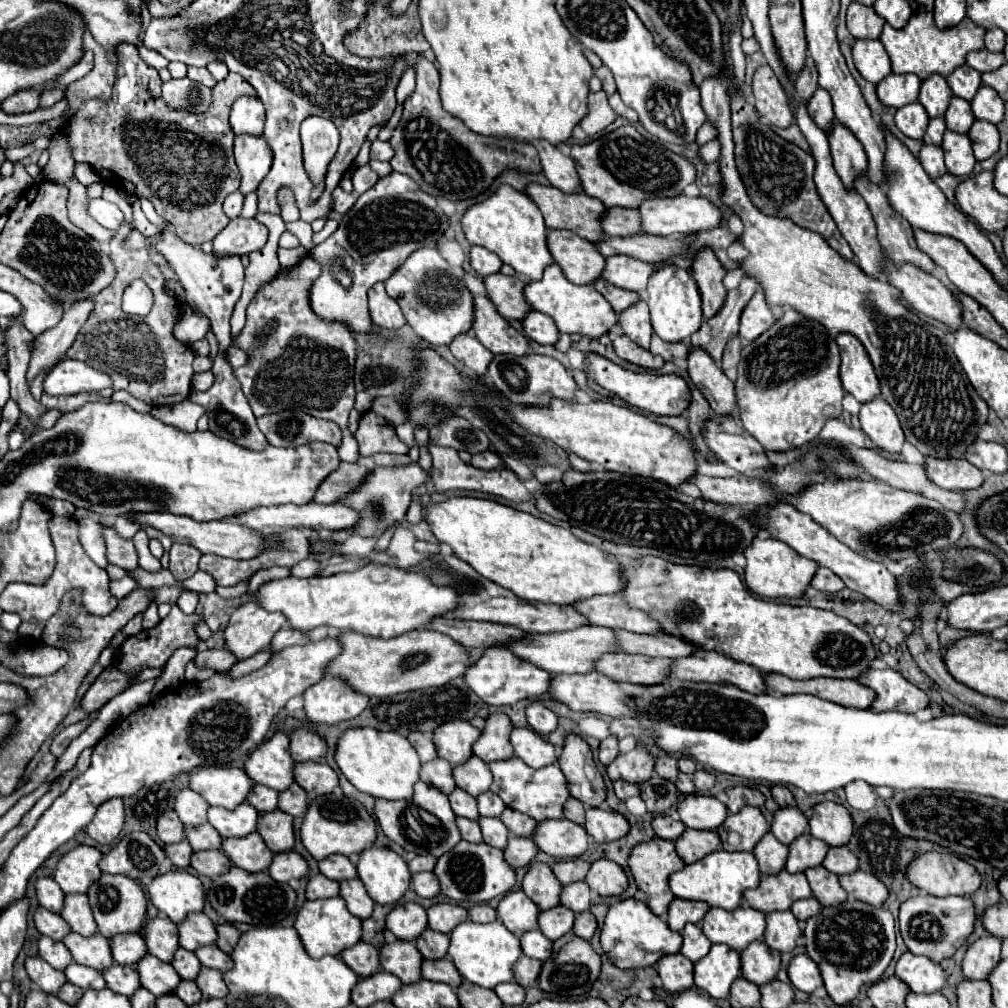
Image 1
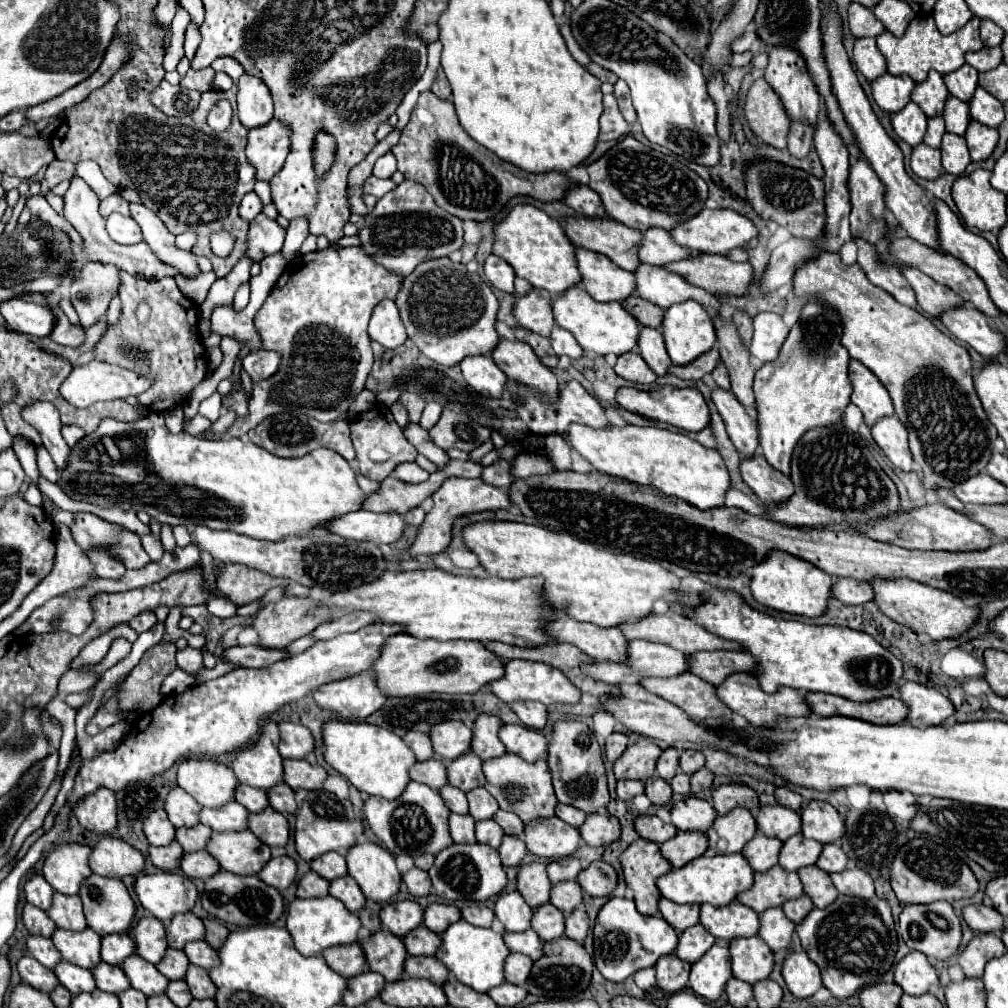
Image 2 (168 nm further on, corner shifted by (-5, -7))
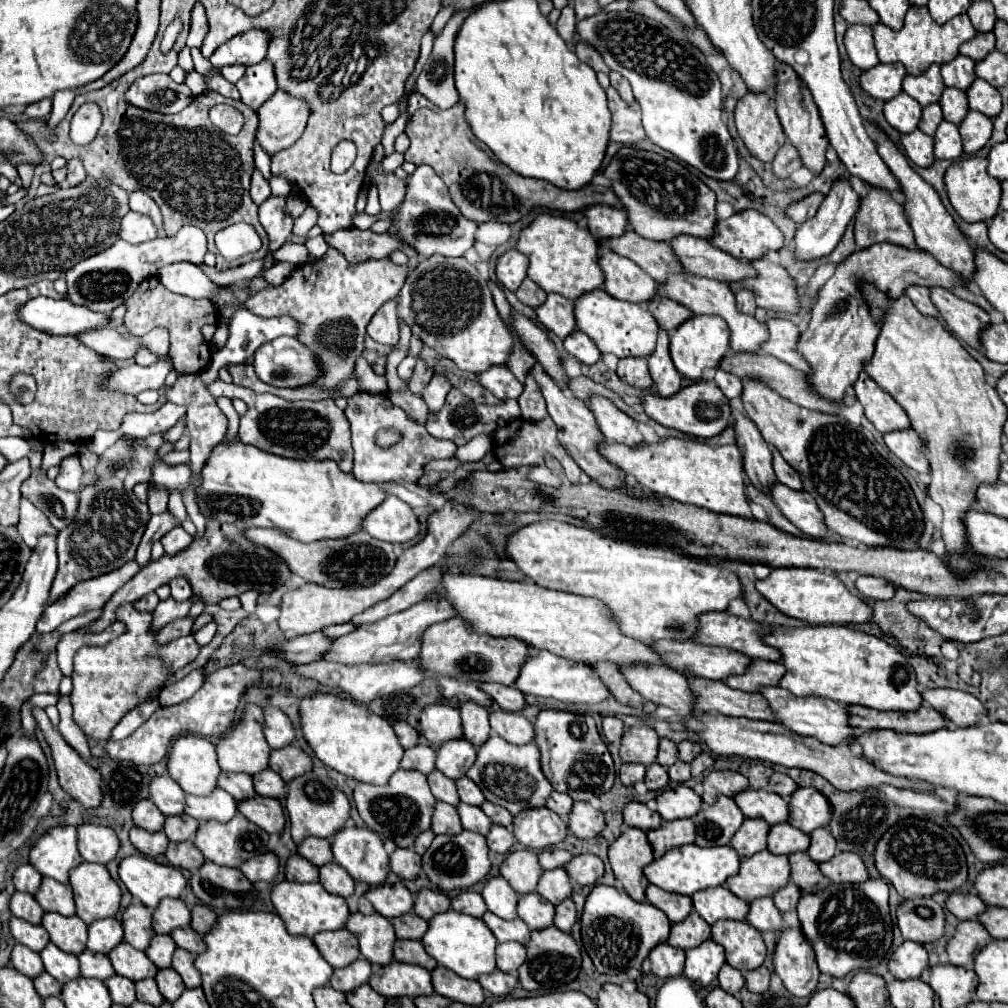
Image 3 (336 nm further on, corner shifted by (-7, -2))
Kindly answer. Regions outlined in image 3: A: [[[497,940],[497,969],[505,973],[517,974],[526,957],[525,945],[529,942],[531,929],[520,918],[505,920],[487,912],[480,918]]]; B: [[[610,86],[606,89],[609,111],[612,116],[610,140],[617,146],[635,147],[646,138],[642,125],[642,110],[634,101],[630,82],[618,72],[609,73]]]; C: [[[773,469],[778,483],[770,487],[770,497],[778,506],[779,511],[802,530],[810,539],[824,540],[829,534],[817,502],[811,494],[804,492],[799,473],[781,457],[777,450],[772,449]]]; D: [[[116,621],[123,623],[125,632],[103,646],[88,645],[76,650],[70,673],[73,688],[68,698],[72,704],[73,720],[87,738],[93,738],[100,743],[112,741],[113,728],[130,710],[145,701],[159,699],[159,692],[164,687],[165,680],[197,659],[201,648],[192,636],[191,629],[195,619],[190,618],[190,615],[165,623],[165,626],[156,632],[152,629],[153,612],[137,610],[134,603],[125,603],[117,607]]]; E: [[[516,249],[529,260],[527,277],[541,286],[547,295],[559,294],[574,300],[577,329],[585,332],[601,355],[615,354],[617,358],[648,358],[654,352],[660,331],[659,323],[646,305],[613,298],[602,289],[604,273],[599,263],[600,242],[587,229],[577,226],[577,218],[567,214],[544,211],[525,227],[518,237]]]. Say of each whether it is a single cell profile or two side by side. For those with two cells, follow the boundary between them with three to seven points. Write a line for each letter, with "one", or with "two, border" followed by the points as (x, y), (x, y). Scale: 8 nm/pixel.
A: two, border (498, 943), (514, 940), (524, 945)
B: two, border (610, 86), (628, 102), (633, 101)
C: two, border (778, 483), (791, 488), (803, 491)
D: two, border (157, 632), (155, 638), (161, 644), (169, 642), (176, 637), (191, 635)
E: two, border (601, 288), (596, 287), (573, 299)

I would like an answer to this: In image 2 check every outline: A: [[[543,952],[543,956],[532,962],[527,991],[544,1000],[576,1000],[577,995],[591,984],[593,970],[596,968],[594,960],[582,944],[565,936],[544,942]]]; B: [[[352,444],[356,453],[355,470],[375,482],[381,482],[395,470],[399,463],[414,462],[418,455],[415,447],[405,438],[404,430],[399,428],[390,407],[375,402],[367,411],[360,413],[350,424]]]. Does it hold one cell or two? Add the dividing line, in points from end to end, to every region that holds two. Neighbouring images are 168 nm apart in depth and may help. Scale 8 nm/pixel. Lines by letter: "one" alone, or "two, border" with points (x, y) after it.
A: one
B: one

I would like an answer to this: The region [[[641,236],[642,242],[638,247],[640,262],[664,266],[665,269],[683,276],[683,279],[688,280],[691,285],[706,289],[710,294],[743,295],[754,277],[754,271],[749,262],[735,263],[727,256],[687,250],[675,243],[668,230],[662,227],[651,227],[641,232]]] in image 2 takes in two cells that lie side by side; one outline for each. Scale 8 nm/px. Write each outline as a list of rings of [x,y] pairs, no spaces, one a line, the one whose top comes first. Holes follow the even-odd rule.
[[[651,227],[641,232],[641,236],[638,259],[642,263],[666,266],[667,263],[678,262],[694,256],[693,251],[675,243],[668,230],[664,230],[662,227]]]
[[[694,252],[692,258],[667,263],[664,268],[710,294],[743,295],[754,277],[749,262],[735,263],[727,256],[703,252]]]

